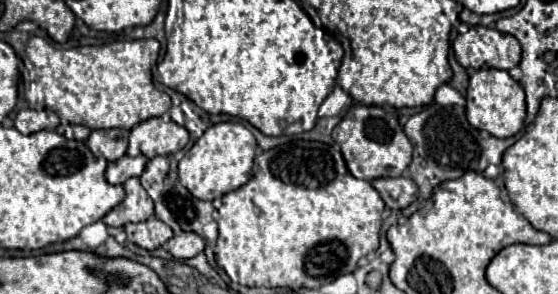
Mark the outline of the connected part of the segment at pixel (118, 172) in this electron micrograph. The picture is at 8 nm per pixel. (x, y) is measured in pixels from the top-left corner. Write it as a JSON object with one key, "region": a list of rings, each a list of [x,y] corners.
{"region":[[[125,155],[125,157],[121,157],[117,161],[111,161],[107,165],[105,179],[109,183],[113,183],[113,185],[121,185],[121,183],[125,183],[131,177],[141,177],[141,173],[145,169],[145,163],[147,163],[145,155],[137,155],[137,157]]]}

